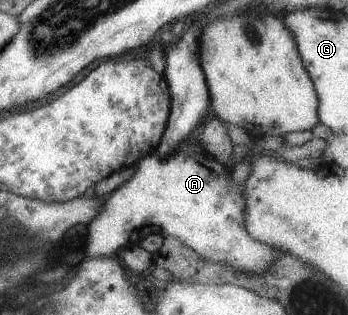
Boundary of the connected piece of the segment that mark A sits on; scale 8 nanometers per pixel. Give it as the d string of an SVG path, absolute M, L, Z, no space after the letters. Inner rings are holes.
M181 145L173 154L165 158L159 158L154 151L148 153L146 157L142 156L128 167L132 170L132 175L111 191L111 194L101 203L95 217L88 220L85 225L87 232L84 239L84 251L86 255L106 258L120 247L126 249L134 246L148 233L178 238L201 258L226 264L241 272L259 274L264 271L267 265L282 253L254 241L246 233L242 223L242 211L244 211L242 199L238 195L238 189L228 181L230 175L225 175L224 167L214 157L201 151L200 154L192 154L192 151Z

